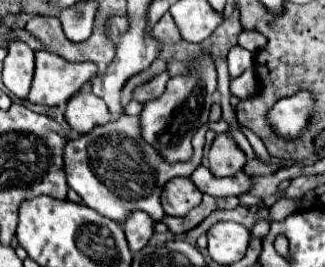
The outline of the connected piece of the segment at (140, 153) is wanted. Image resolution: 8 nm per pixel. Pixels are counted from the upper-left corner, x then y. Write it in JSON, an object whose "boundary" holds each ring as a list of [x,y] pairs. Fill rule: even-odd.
{"boundary":[[[121,116],[115,122],[97,126],[93,132],[79,136],[77,140],[67,140],[63,148],[63,170],[67,174],[67,184],[73,188],[85,206],[97,210],[101,216],[123,222],[129,212],[145,210],[155,222],[165,216],[161,208],[161,190],[175,176],[189,176],[197,164],[201,164],[201,150],[205,144],[207,130],[227,130],[225,120],[215,124],[205,124],[193,136],[195,154],[189,162],[177,162],[173,166],[165,166],[157,152],[151,146],[141,142],[137,130],[137,116]],[[93,142],[95,142],[95,164],[93,164]]]}

